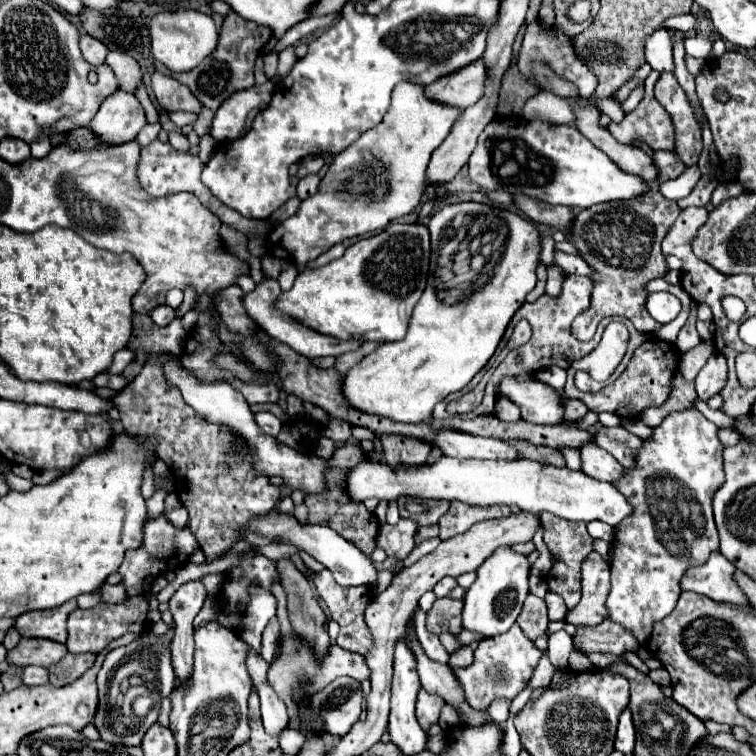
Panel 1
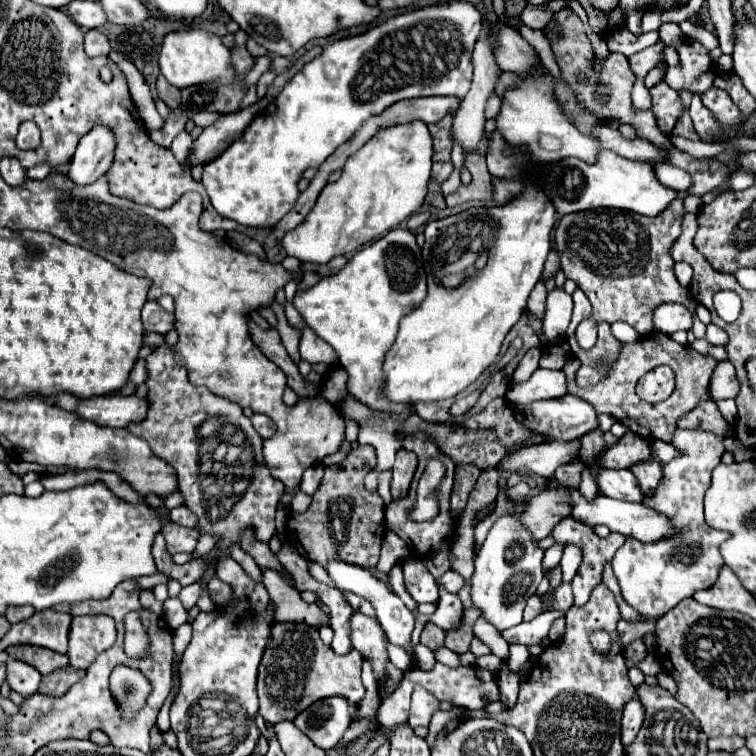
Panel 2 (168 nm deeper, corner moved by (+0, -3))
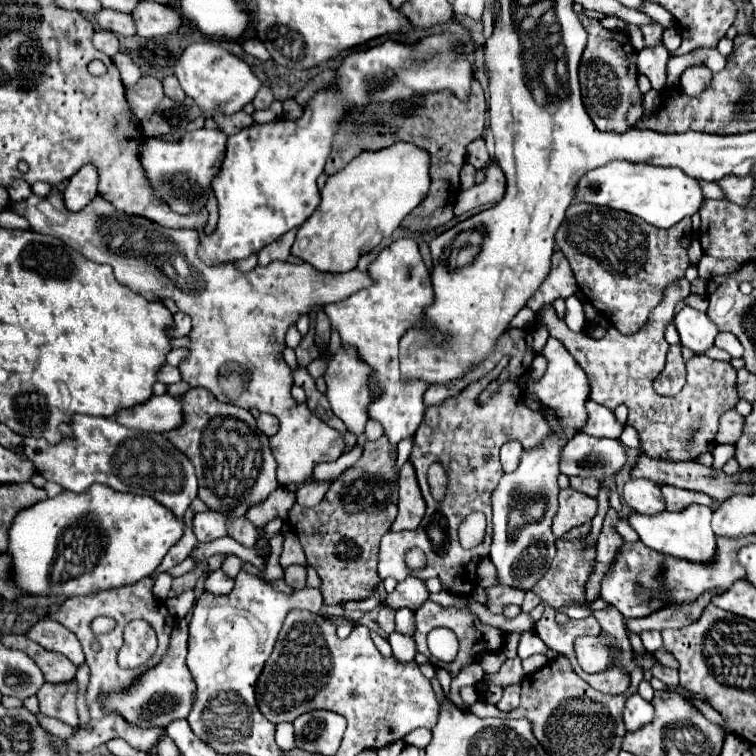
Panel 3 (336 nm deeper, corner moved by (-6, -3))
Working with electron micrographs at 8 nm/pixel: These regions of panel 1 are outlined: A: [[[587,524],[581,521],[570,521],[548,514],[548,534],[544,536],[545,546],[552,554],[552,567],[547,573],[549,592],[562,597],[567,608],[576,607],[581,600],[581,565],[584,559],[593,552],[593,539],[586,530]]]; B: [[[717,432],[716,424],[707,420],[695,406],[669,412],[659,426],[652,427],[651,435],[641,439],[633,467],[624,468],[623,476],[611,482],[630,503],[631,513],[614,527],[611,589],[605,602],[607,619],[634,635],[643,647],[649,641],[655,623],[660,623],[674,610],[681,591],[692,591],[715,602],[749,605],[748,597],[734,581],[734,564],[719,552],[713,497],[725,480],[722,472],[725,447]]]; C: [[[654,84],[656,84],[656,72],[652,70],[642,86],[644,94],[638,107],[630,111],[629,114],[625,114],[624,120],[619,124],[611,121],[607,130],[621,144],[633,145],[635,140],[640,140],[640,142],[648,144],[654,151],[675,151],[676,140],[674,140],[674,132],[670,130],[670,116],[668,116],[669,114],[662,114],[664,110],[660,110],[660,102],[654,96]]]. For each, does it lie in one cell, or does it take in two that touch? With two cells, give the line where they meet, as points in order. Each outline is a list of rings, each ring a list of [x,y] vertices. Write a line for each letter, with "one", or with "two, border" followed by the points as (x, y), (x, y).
A: one
B: two, border (718, 551), (712, 552), (702, 563), (691, 566), (681, 576), (679, 579), (681, 590)
C: one

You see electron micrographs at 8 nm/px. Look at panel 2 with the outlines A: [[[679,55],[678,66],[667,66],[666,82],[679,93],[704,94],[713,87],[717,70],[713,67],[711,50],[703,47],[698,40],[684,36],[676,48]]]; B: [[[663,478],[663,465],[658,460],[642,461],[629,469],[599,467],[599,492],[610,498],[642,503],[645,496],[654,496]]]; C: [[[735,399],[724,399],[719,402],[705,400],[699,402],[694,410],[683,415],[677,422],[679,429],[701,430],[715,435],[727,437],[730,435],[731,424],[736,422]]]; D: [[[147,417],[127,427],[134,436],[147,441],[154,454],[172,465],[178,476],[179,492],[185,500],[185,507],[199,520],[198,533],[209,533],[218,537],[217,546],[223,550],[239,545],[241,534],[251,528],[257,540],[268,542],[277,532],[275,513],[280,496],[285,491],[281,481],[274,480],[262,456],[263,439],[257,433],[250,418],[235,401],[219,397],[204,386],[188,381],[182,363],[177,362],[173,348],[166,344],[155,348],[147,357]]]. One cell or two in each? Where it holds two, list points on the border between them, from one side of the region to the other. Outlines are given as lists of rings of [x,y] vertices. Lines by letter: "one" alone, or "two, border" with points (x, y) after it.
A: one
B: two, border (631, 469), (641, 491), (645, 495)
C: two, border (717, 402), (716, 405), (719, 413), (730, 424)
D: one

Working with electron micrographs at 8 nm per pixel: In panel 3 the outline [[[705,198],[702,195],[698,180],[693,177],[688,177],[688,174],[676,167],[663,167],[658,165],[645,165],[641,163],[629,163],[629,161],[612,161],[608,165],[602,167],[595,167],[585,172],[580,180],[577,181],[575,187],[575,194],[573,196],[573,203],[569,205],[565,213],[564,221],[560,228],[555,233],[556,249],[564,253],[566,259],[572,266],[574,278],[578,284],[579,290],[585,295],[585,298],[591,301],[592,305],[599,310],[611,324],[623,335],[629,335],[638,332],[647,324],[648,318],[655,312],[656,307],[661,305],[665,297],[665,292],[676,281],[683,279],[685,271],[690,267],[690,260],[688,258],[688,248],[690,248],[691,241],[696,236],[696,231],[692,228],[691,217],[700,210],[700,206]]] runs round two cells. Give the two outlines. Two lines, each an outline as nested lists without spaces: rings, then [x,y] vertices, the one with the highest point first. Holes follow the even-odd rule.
[[[612,161],[585,172],[577,181],[573,202],[604,206],[631,213],[649,225],[669,229],[683,217],[691,218],[704,202],[698,180],[676,167]]]
[[[575,203],[569,205],[564,221],[555,233],[556,249],[564,253],[572,266],[574,278],[579,290],[592,305],[599,310],[611,324],[623,335],[638,332],[647,324],[648,318],[661,305],[665,292],[676,281],[683,279],[685,271],[690,267],[688,248],[695,238],[689,217],[683,217],[669,229],[659,229],[649,225],[640,217],[632,216],[617,209],[604,206]]]

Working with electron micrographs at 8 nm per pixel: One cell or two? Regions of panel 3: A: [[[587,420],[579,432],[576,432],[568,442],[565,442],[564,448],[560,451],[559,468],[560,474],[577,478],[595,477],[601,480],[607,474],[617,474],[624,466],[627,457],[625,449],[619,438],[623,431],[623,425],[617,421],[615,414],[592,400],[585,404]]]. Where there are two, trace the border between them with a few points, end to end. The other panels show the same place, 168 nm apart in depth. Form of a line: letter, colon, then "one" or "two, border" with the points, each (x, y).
A: two, border (578, 432), (584, 432), (591, 436), (618, 439)

